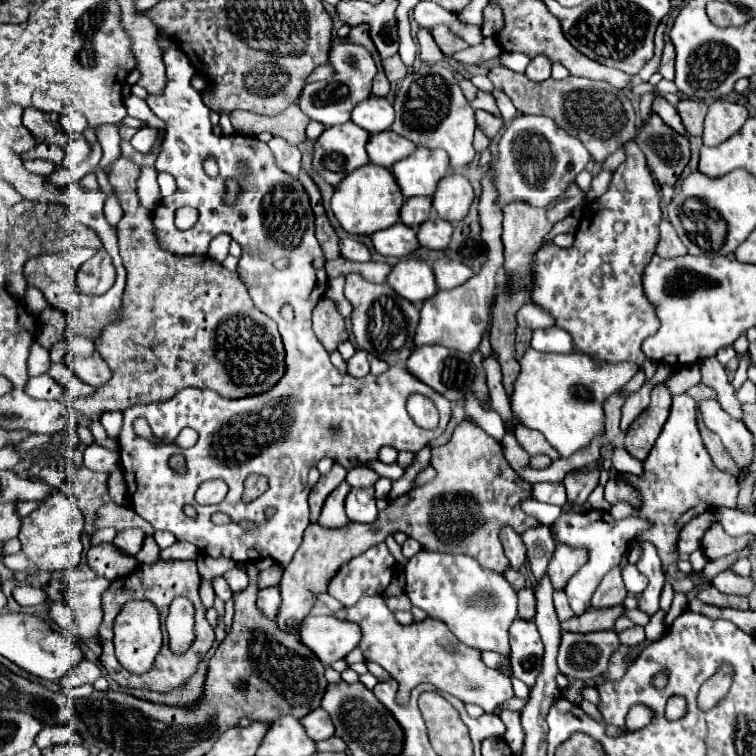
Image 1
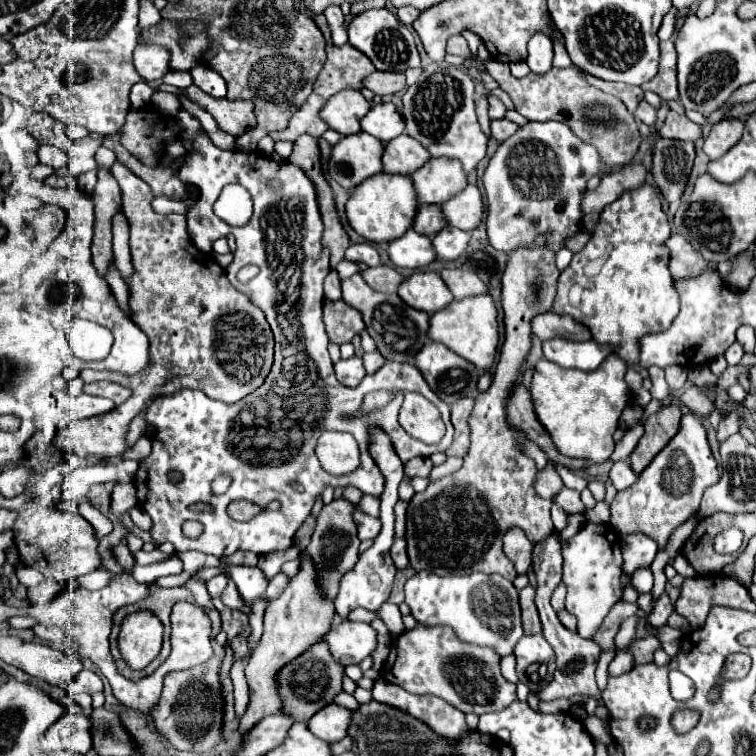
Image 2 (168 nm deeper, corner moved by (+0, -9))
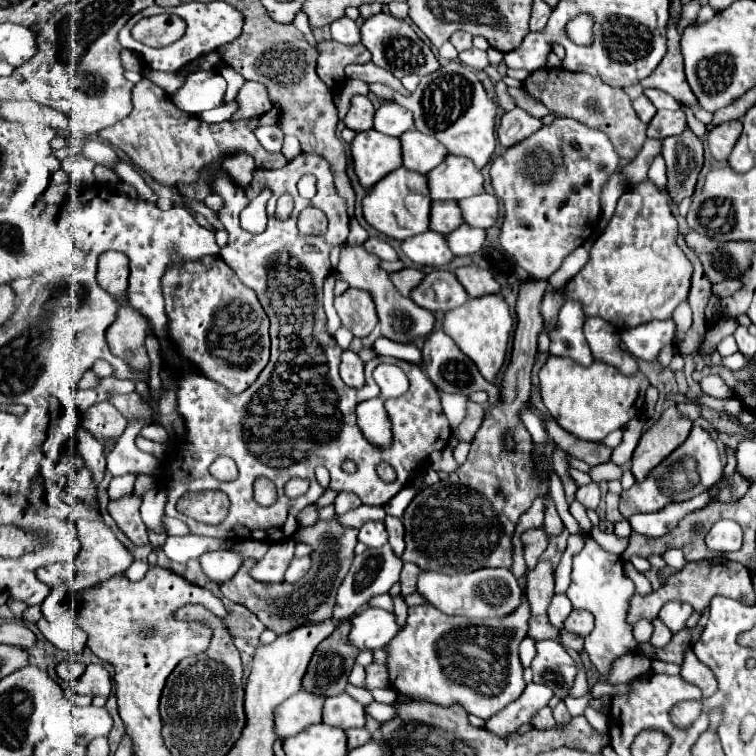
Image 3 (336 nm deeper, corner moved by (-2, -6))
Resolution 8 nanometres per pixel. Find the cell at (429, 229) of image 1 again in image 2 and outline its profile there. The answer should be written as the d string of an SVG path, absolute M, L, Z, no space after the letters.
M445 226L431 238L431 242L439 260L457 260L469 244L469 234L453 226Z

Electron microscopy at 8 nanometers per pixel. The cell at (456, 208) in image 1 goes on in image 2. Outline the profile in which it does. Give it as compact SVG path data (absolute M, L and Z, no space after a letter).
M467 184L467 188L461 190L461 194L453 196L449 202L443 202L441 210L443 210L449 226L455 226L459 230L469 232L483 218L481 192L477 190L477 186Z

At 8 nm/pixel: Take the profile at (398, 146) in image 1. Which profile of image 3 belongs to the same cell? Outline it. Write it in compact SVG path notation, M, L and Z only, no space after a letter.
M407 131L401 137L401 145L403 145L403 165L411 171L419 171L419 173L429 173L431 169L435 169L445 157L447 157L447 149L443 147L443 143L439 143L437 139L431 139L431 135L423 135L421 131Z

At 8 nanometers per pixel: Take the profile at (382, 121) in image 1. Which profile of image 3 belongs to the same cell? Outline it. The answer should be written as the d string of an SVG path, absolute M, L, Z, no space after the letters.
M393 101L383 103L375 113L375 129L385 135L399 137L405 131L409 131L411 127L413 127L411 111L407 111L405 107L401 107Z

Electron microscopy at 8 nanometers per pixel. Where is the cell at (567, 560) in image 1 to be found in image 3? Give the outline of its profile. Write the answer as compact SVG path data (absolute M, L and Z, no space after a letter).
M555 595L551 605L549 605L549 621L557 627L563 629L563 621L567 619L567 615L573 611L569 599L565 595Z

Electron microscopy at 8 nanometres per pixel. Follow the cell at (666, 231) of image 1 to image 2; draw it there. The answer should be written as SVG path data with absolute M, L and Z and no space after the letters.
M673 234L667 240L667 248L671 252L669 258L669 270L673 274L675 280L685 278L685 276L697 276L699 272L703 272L707 266L711 266L709 262L705 262L701 258L699 252L693 250L693 246L681 236L681 234Z

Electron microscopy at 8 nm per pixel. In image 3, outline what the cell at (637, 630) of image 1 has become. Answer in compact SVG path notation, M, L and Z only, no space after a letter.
M588 707L584 712L584 716L595 730L601 733L608 732L609 718L606 715Z

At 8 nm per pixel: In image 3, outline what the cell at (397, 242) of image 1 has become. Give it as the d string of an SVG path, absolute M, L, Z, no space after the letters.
M425 231L421 235L415 235L403 241L401 247L411 261L419 265L431 265L435 269L449 265L455 257L447 247L447 237L437 231Z

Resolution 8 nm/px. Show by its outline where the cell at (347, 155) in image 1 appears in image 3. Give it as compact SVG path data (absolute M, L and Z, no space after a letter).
M375 129L357 133L351 143L351 155L355 175L365 189L371 189L387 173L403 165L399 139L387 137Z

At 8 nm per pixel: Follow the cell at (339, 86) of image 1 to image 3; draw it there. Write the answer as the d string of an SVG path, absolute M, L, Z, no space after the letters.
M355 95L351 99L351 109L345 117L345 125L353 131L367 131L373 127L373 117L375 117L375 107L369 97Z

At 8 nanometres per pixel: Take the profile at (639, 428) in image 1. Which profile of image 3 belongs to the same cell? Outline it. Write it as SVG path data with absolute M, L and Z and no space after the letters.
M677 407L665 409L659 421L641 435L641 441L631 459L631 471L637 481L643 481L671 451L675 451L689 435L693 423L685 419Z

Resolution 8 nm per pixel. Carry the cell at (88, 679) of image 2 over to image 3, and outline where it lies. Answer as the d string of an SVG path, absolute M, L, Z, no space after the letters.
M89 663L83 677L75 683L75 691L81 695L103 695L109 697L111 693L111 677L109 671L101 663Z

